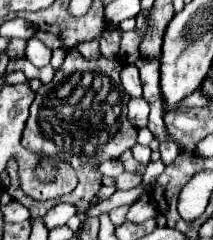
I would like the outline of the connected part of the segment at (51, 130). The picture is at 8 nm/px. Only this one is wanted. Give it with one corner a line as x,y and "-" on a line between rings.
66,52
66,60
54,74
54,80
46,86
40,86
40,90
36,92
36,98
30,106
30,118
22,134
22,146
32,152
50,156
38,166
38,176
42,180
54,176
54,158
60,158
72,164
72,168
76,170
78,186
60,200
28,200
26,206
32,218
42,218
52,206
60,202
74,204
77,213
88,210
92,198
102,186
98,174
94,172
96,164
112,160
114,156
120,156
124,150
130,150
136,144
138,130
126,118
130,96
126,94
120,82
122,68
122,60
118,58
108,60
102,56
98,60
86,60
78,52

